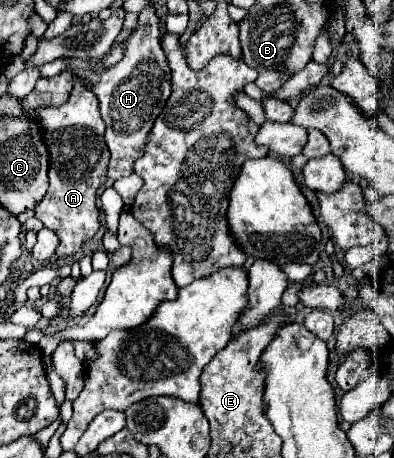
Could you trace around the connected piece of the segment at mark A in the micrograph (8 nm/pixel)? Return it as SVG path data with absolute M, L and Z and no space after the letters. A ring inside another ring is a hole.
M77 84L63 106L39 108L31 114L43 130L45 146L49 146L49 190L41 204L35 208L35 218L39 218L45 228L53 230L59 236L57 254L61 258L71 256L83 248L101 228L99 208L97 208L97 188L107 180L107 144L103 138L105 124L99 114L97 96Z

